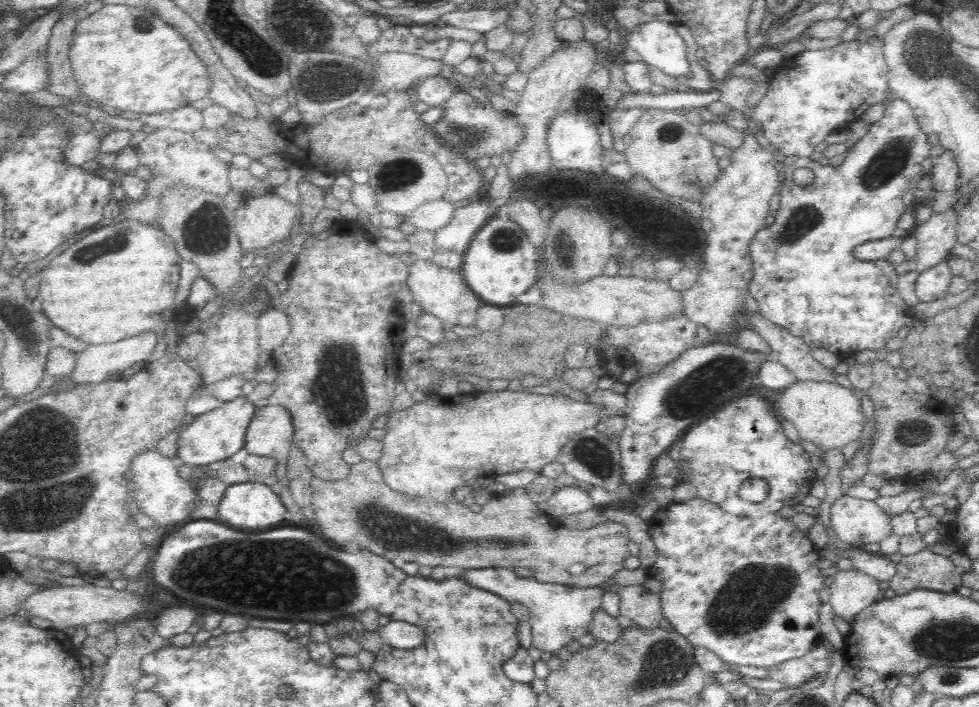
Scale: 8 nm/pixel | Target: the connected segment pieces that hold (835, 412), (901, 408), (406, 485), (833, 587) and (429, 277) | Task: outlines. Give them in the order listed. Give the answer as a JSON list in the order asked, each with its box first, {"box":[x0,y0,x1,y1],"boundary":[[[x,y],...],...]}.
[{"box":[774,380,867,452],"boundary":[[[807,380],[794,382],[782,390],[780,400],[774,404],[780,420],[787,418],[798,430],[800,438],[804,438],[825,452],[846,448],[851,442],[860,441],[867,425],[862,412],[861,400],[855,392],[838,385],[834,381]]]},{"box":[866,360,958,481],"boundary":[[[874,360],[870,365],[873,381],[866,391],[872,398],[874,409],[876,409],[874,429],[876,429],[877,438],[870,453],[869,472],[875,476],[882,476],[888,481],[908,480],[915,477],[916,474],[926,473],[930,462],[938,453],[944,452],[948,436],[958,428],[955,425],[952,426],[952,422],[948,422],[948,418],[944,418],[944,414],[936,414],[936,410],[929,410],[927,398],[915,394],[907,382],[898,379],[895,369],[886,364],[885,360]]]},{"box":[379,389,619,502],"boundary":[[[526,389],[502,390],[496,392],[472,392],[457,395],[450,400],[440,394],[427,396],[426,401],[414,404],[401,412],[391,410],[385,428],[383,453],[379,464],[385,480],[404,494],[418,494],[424,498],[448,502],[450,491],[460,486],[473,484],[476,476],[491,477],[520,472],[520,470],[541,471],[550,462],[556,461],[564,443],[573,435],[588,428],[595,428],[599,423],[619,413],[610,406],[602,406],[582,400],[572,400],[561,393],[547,392],[541,389],[538,394],[524,394]]]},{"box":[829,568,880,625],"boundary":[[[837,568],[829,586],[829,604],[832,612],[844,624],[852,625],[856,616],[880,596],[878,581],[855,568],[848,571]]]},{"box":[408,259,485,328],"boundary":[[[416,259],[414,266],[409,266],[410,278],[408,286],[414,292],[414,300],[424,308],[424,310],[436,315],[443,323],[449,322],[460,328],[476,327],[476,316],[478,310],[485,304],[474,291],[468,287],[464,281],[461,271],[447,269],[437,265],[434,260],[422,261]]]}]

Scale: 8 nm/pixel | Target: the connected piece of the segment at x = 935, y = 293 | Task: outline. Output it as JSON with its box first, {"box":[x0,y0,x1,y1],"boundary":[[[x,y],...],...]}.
{"box":[916,261,953,304],"boundary":[[[947,261],[941,262],[924,272],[919,273],[916,282],[916,294],[922,304],[942,300],[948,293],[953,277]]]}

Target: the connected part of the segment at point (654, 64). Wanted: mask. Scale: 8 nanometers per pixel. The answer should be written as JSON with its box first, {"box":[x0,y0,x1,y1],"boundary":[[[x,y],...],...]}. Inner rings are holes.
{"box":[627,18,690,78],"boundary":[[[651,18],[628,36],[627,46],[632,46],[649,68],[674,78],[690,76],[685,40],[673,24]]]}

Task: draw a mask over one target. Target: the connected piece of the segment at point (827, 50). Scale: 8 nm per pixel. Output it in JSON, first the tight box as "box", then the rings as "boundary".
{"box":[750,35,892,158],"boundary":[[[872,35],[851,41],[840,41],[835,45],[810,49],[799,54],[787,53],[780,64],[771,69],[772,76],[766,82],[767,91],[750,109],[759,132],[770,142],[772,150],[787,158],[809,158],[816,146],[825,142],[830,134],[848,132],[854,122],[860,122],[866,110],[884,104],[892,94],[887,79],[886,62],[882,55],[883,38]]]}

